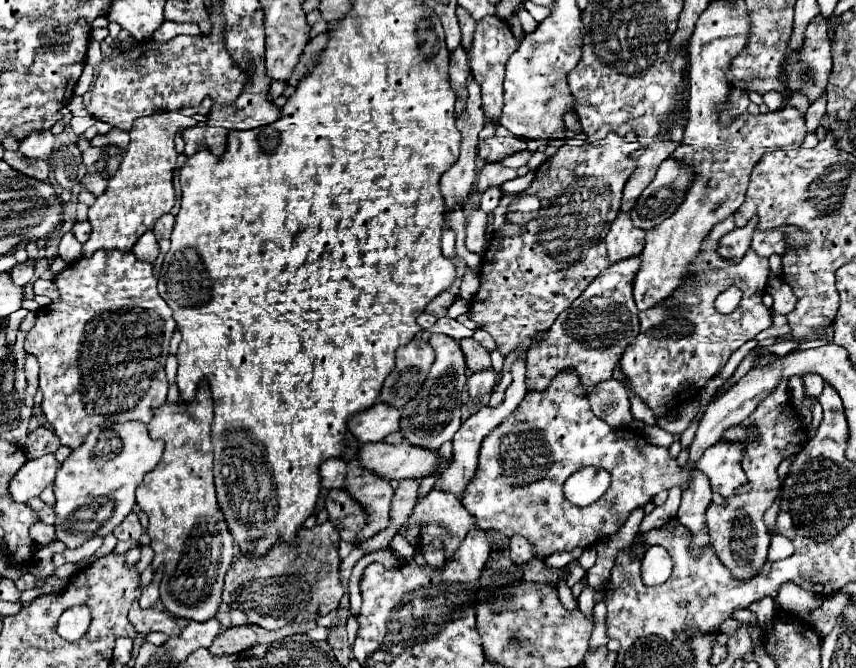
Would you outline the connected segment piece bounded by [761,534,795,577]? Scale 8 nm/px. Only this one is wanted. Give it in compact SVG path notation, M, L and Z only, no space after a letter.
M780 534L771 536L767 560L761 569L761 575L766 577L770 574L772 563L779 558L786 559L795 551L793 543L787 537Z

